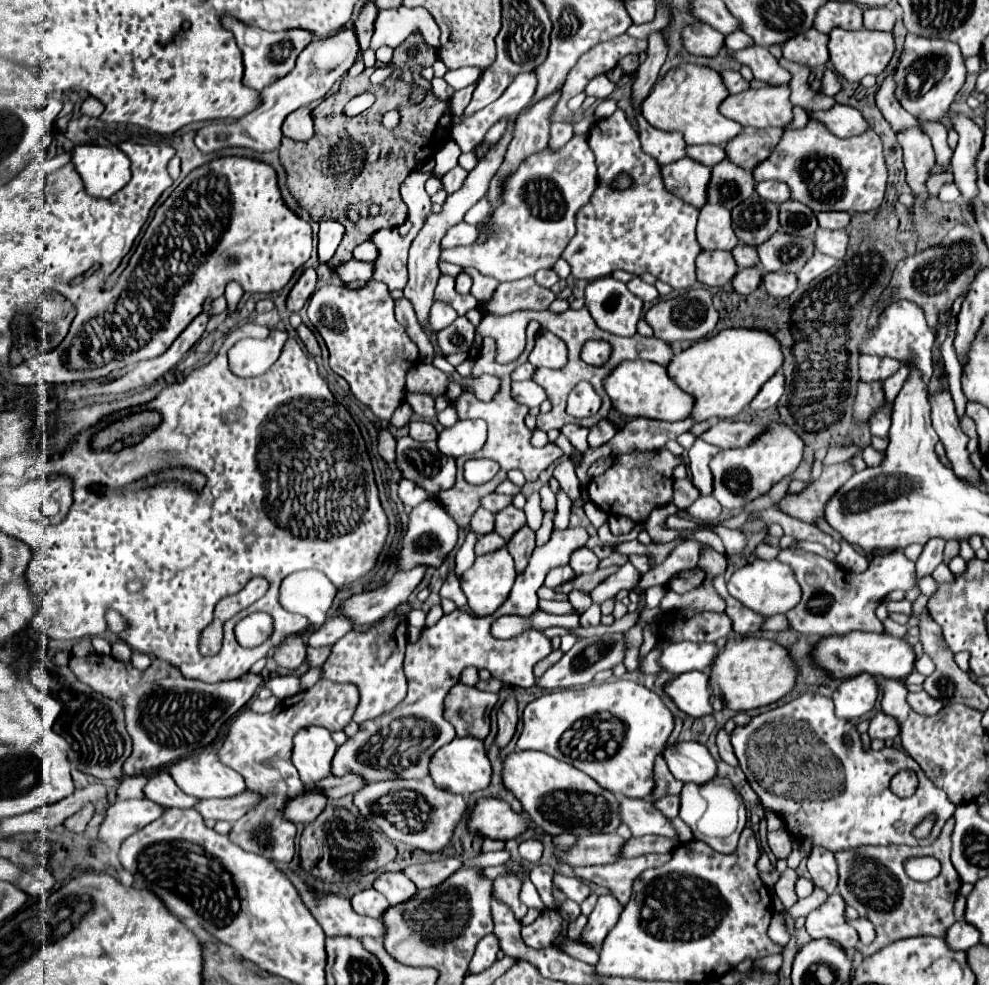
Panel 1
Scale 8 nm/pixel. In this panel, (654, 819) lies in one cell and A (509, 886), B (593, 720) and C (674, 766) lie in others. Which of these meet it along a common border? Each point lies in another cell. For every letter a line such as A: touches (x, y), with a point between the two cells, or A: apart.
A: apart
B: touches (635, 798)
C: apart

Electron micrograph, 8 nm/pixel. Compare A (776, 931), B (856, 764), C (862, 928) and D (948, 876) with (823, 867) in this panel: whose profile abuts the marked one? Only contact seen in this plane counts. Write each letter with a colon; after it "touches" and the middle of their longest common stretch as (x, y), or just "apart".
A: apart
B: touches (824, 848)
C: apart
D: touches (838, 871)

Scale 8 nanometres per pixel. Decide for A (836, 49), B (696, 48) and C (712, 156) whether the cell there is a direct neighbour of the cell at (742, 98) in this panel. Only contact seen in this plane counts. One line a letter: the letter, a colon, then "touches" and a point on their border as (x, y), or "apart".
A: apart
B: apart
C: apart

